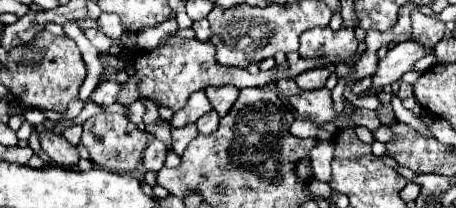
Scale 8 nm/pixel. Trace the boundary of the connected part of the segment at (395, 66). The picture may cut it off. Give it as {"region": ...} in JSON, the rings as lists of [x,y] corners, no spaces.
{"region":[[[401,42],[395,48],[391,48],[387,52],[385,58],[379,60],[379,68],[373,74],[373,88],[383,88],[387,84],[397,82],[407,70],[413,68],[413,64],[417,60],[421,60],[423,56],[427,56],[429,48],[417,44],[417,42]]]}

